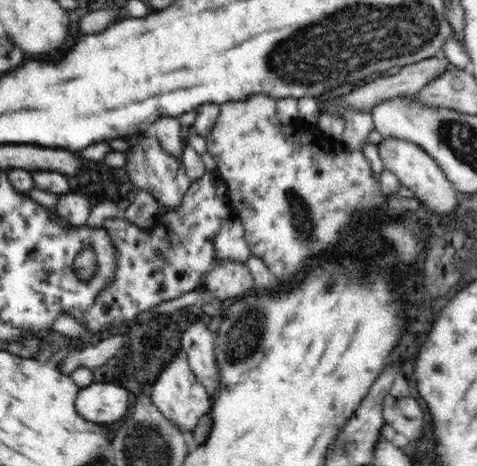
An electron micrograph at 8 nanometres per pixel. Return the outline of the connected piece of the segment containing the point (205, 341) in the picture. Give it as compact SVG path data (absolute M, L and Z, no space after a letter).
M192 322L184 332L182 332L181 348L187 354L187 359L196 375L196 378L204 387L210 398L214 398L214 392L218 390L218 372L214 364L214 340L212 332L206 328L204 322Z

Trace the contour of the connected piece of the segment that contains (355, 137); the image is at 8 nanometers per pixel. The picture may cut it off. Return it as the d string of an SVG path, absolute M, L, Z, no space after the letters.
M346 109L341 112L341 118L344 119L345 127L340 141L345 143L346 149L361 148L368 133L375 128L371 114L358 109Z

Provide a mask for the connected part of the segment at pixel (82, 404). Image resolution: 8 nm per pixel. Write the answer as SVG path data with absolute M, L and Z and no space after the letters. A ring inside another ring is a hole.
M96 382L78 390L76 413L92 423L116 422L128 414L131 402L128 390Z

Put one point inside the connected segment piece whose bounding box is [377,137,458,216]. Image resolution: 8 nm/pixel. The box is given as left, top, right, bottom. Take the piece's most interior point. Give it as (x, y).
(415, 169)

